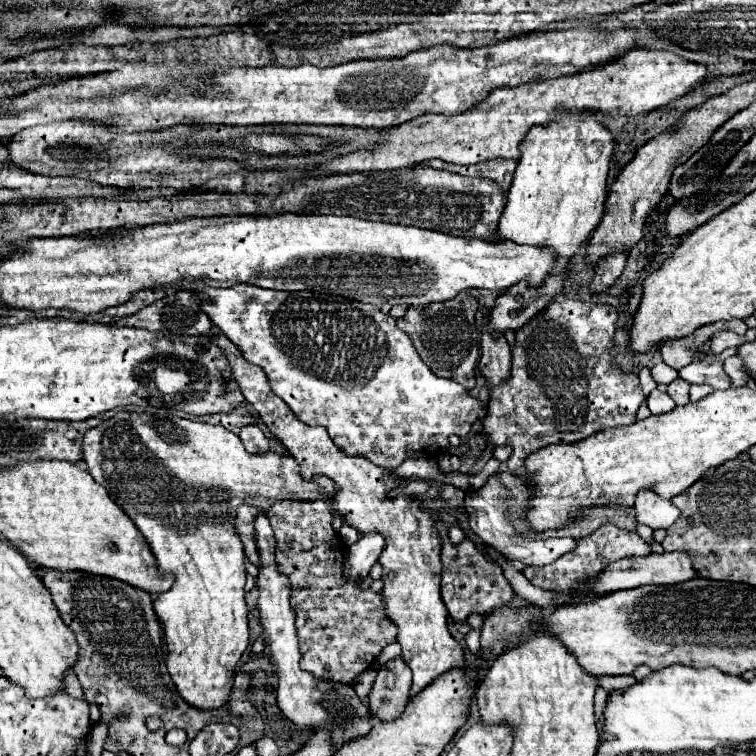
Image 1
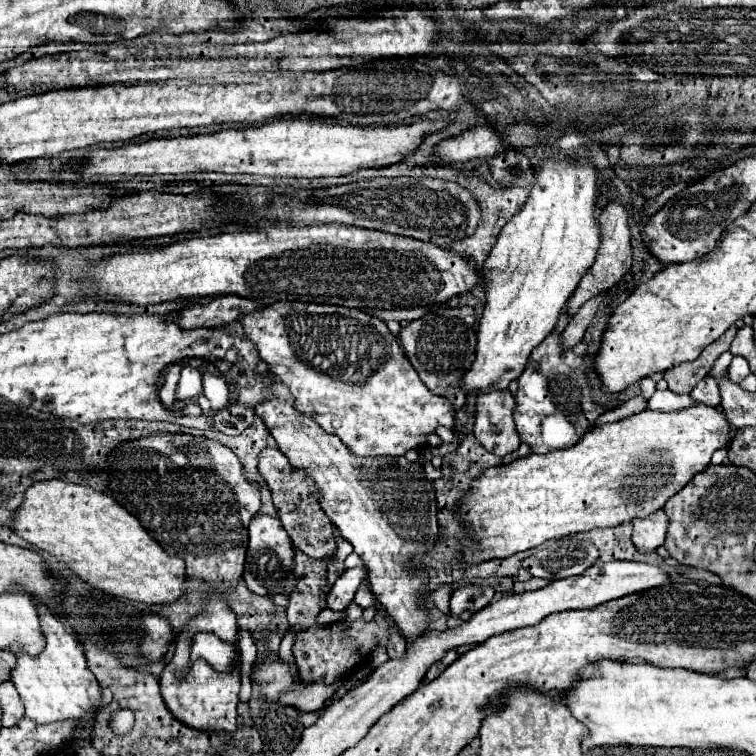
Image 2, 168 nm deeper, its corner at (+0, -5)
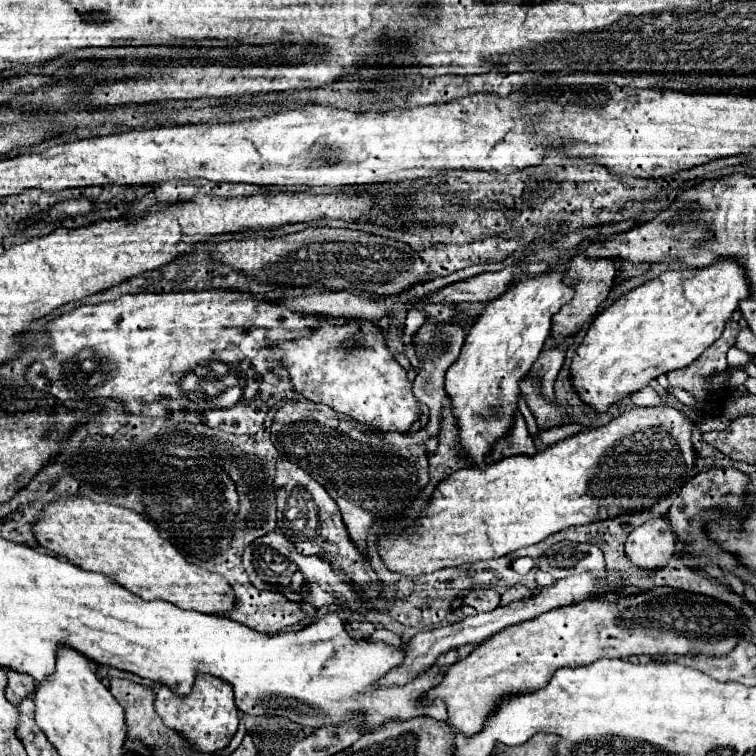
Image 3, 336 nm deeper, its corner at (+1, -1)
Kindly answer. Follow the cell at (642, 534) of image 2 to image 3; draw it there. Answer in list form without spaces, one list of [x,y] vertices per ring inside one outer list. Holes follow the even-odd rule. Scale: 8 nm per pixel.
[[[665,517],[649,519],[637,529],[633,529],[625,543],[627,557],[643,569],[659,569],[667,565],[669,557],[675,553],[675,533]]]

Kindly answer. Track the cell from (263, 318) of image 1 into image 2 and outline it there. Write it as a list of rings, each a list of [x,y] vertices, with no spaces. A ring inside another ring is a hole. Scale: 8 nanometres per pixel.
[[[280,301],[268,305],[256,313],[240,317],[244,333],[252,339],[260,351],[260,359],[270,365],[270,373],[278,377],[294,395],[294,407],[316,419],[316,423],[342,439],[354,455],[360,457],[400,457],[410,449],[426,445],[426,435],[434,433],[438,425],[454,427],[452,403],[444,397],[436,397],[414,373],[410,361],[402,355],[400,345],[388,331],[386,323],[362,313],[360,309],[348,309],[340,305],[318,305],[302,301]]]

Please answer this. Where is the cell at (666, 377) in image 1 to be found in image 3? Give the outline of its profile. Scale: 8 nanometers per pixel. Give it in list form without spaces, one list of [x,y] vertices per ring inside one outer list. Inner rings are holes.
[[[643,387],[641,391],[637,391],[637,393],[633,393],[631,395],[631,401],[635,403],[635,405],[639,405],[639,407],[653,407],[653,405],[661,405],[661,397],[655,393],[655,389],[653,387]]]

